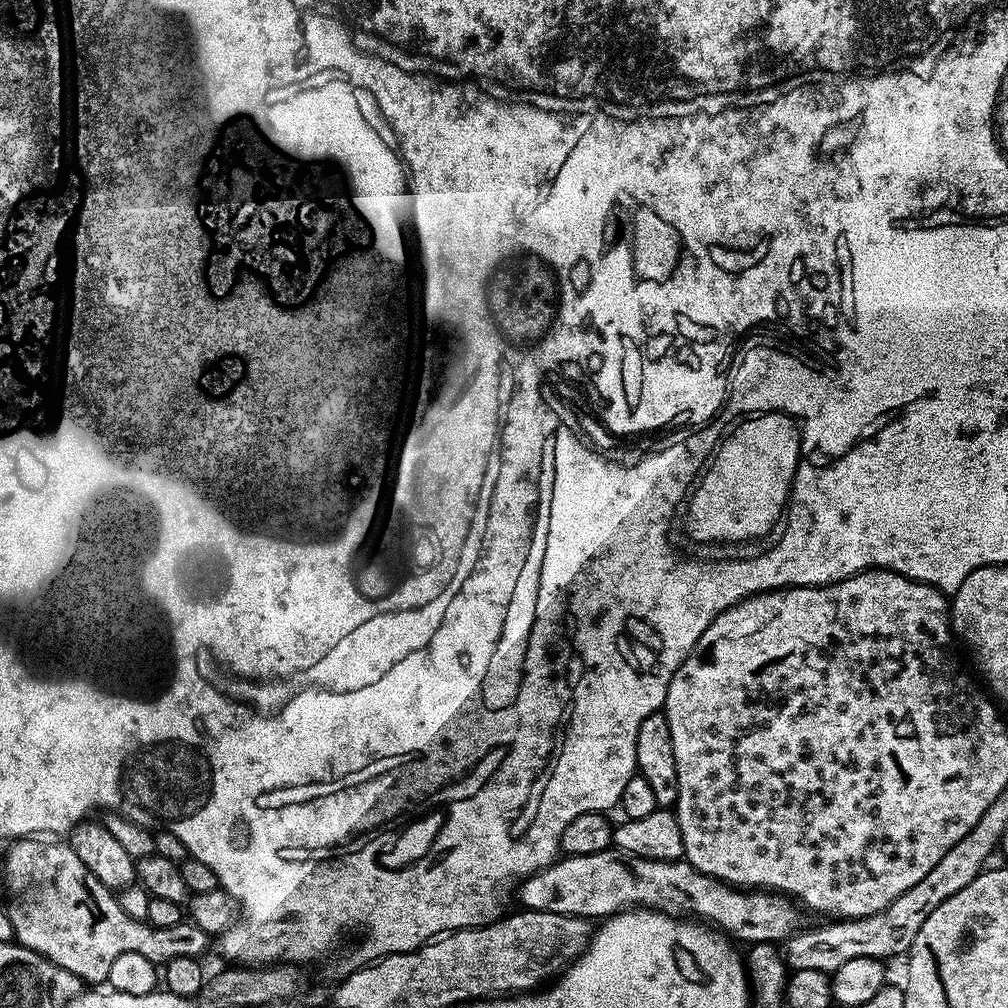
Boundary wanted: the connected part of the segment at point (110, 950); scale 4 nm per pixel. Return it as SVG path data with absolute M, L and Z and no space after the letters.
M21 838L4 856L4 884L12 895L6 911L15 943L70 970L88 986L103 985L110 966L122 954L142 954L142 958L150 958L157 966L174 958L203 957L210 938L197 924L181 922L154 928L143 920L130 918L123 912L117 893L102 886L86 870L71 843L43 844L40 840L43 839Z

